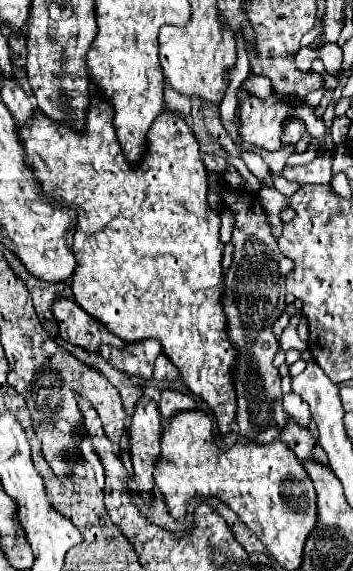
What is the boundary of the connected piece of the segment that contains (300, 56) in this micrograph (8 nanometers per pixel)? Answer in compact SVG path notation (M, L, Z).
M301 47L299 53L295 55L295 63L297 63L297 67L301 67L301 71L313 71L313 67L311 67L313 59L317 59L317 51L313 51L309 47Z

